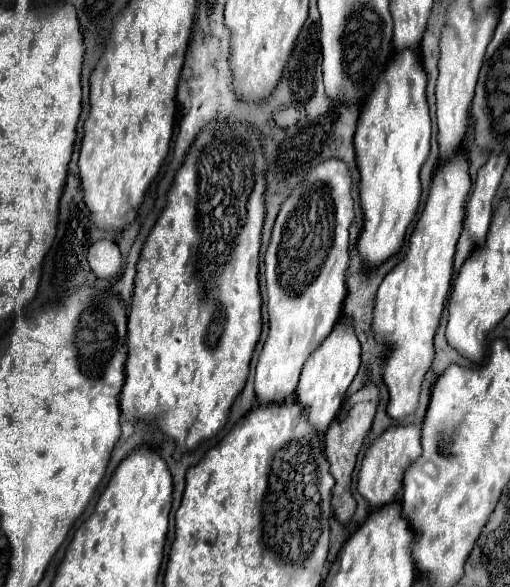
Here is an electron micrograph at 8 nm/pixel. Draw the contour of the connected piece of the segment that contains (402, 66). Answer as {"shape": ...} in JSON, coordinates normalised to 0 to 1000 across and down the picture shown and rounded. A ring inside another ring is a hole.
{"shape":[[[808,83],[776,94],[702,203],[694,227],[698,281],[706,291],[706,342],[714,387],[702,407],[702,428],[718,451],[745,451],[769,438],[792,414],[800,383],[824,349],[824,284],[843,261],[843,193],[835,175],[835,121],[820,90]]]}

